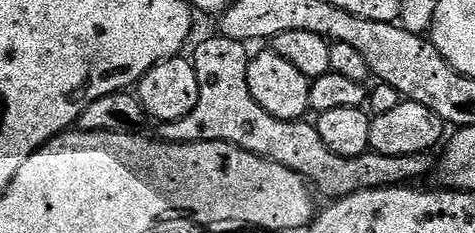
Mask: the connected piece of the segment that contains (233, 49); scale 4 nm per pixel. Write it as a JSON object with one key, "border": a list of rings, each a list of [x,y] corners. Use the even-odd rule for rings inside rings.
{"border":[[[213,35],[202,41],[194,49],[192,60],[198,71],[200,83],[200,99],[196,107],[184,119],[168,121],[157,126],[157,136],[161,140],[175,145],[192,143],[193,141],[223,141],[235,145],[257,157],[274,161],[277,165],[288,167],[298,173],[302,180],[318,189],[326,199],[347,197],[365,189],[396,189],[418,183],[421,177],[433,174],[436,169],[436,157],[433,152],[416,155],[380,155],[367,151],[364,155],[345,157],[336,155],[336,151],[328,151],[324,139],[320,139],[317,124],[309,120],[281,121],[276,115],[268,115],[256,99],[252,99],[252,91],[248,91],[246,68],[251,54],[246,53],[247,46],[236,39],[228,39],[221,35]]]}

